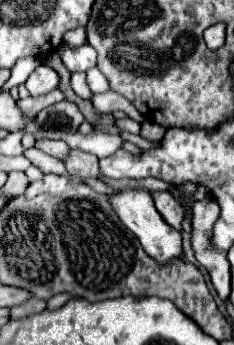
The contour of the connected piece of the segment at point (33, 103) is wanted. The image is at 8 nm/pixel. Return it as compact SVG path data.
M55 88L51 94L45 94L45 96L39 96L39 98L29 96L29 98L25 98L25 100L19 100L17 104L19 104L19 108L23 108L23 112L25 112L27 116L35 116L35 114L41 112L43 108L61 102L63 98L65 98L65 94L63 94L59 88Z

